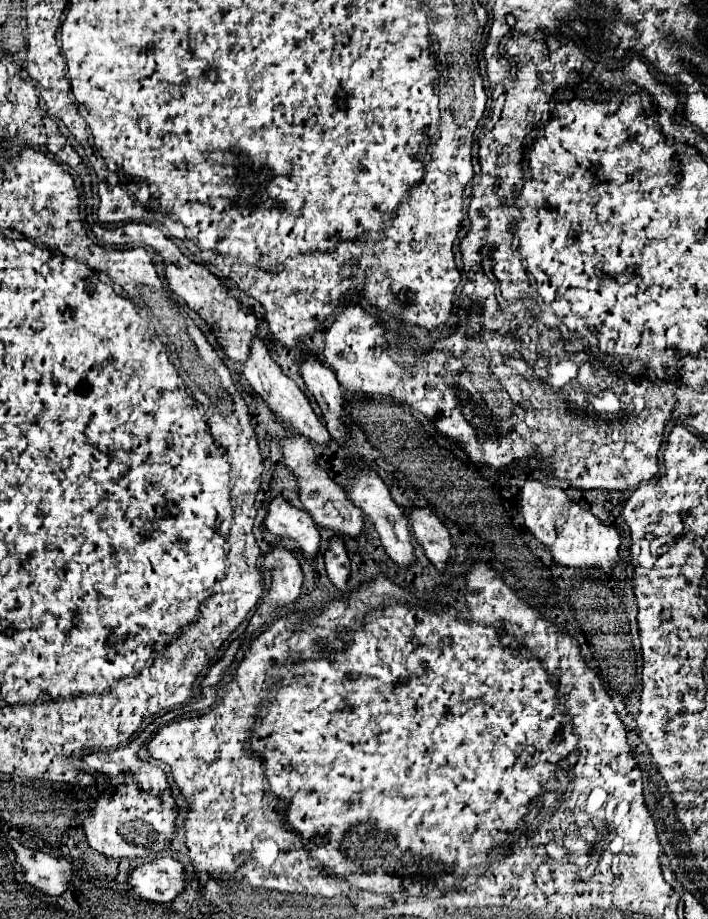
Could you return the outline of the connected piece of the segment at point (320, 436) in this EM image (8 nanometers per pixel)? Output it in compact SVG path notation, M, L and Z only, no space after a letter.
M259 337L251 343L251 357L243 363L243 375L245 375L245 379L249 381L249 385L265 399L265 403L267 403L269 409L273 411L275 419L277 419L287 431L291 429L291 433L299 433L299 435L303 435L307 441L313 441L313 443L323 445L323 447L331 441L331 435L329 435L325 423L315 415L315 411L313 411L307 395L305 395L305 393L281 371L281 367L271 359L271 355L269 355L269 351L267 351L267 347L265 347L265 341L259 339Z

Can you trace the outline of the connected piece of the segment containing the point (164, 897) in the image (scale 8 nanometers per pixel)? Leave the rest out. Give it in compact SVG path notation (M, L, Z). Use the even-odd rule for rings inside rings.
M159 857L139 865L131 873L129 883L143 899L153 903L167 903L185 891L189 877L179 861L171 857Z

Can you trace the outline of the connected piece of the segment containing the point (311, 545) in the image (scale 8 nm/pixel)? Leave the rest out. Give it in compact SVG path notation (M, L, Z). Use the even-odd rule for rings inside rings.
M277 497L269 505L265 525L273 535L295 541L299 545L305 561L313 563L315 557L319 555L319 549L321 549L319 529L315 527L315 523L307 511L297 509L291 503Z

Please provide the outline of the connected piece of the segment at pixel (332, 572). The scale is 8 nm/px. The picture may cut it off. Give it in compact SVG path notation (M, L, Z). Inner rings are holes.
M339 537L331 539L329 549L325 551L325 569L327 569L331 583L339 591L349 593L349 573L351 573L349 557L347 557L347 549Z

